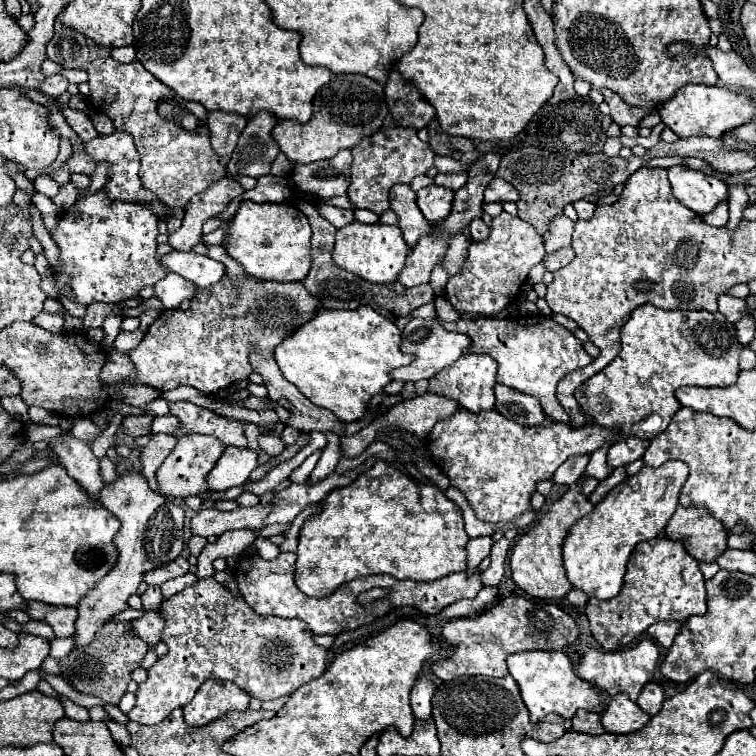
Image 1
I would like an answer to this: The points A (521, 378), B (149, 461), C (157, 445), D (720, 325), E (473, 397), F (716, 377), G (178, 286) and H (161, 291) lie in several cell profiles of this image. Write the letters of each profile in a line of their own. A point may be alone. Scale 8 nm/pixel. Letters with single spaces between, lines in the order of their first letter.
A
B C
D F
E
G H

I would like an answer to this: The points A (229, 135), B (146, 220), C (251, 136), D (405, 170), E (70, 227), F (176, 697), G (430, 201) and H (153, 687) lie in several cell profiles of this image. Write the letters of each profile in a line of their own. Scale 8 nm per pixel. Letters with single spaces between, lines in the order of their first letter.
A
B E
C
D
F H
G

